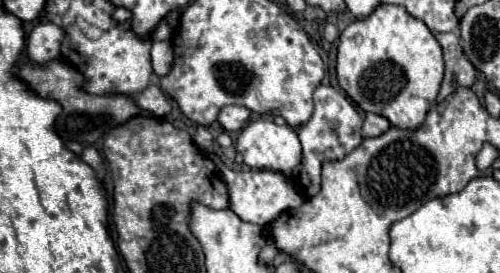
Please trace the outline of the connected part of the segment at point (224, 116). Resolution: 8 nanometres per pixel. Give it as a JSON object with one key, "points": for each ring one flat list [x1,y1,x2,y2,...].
{"points":[[227,105,221,109,217,121,225,127,225,131,239,131,245,127,249,117,251,117,249,109,239,107,239,105]]}

